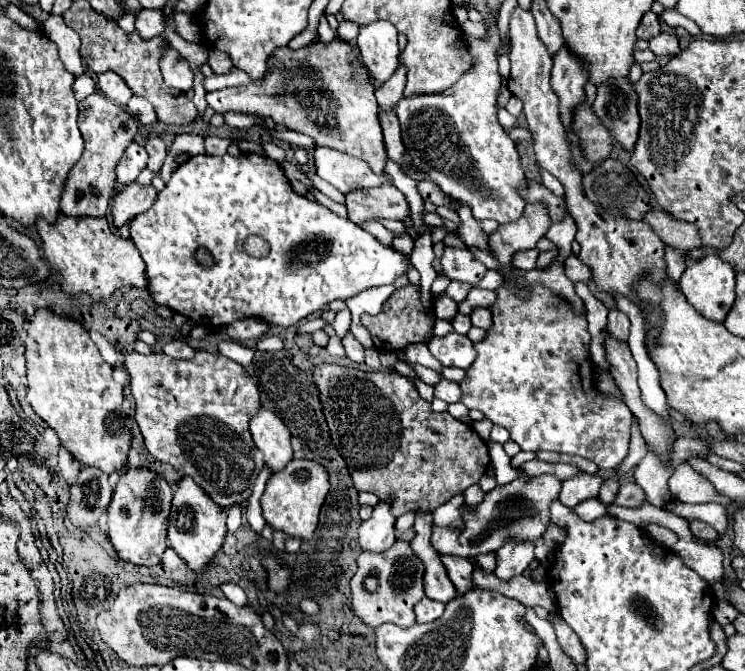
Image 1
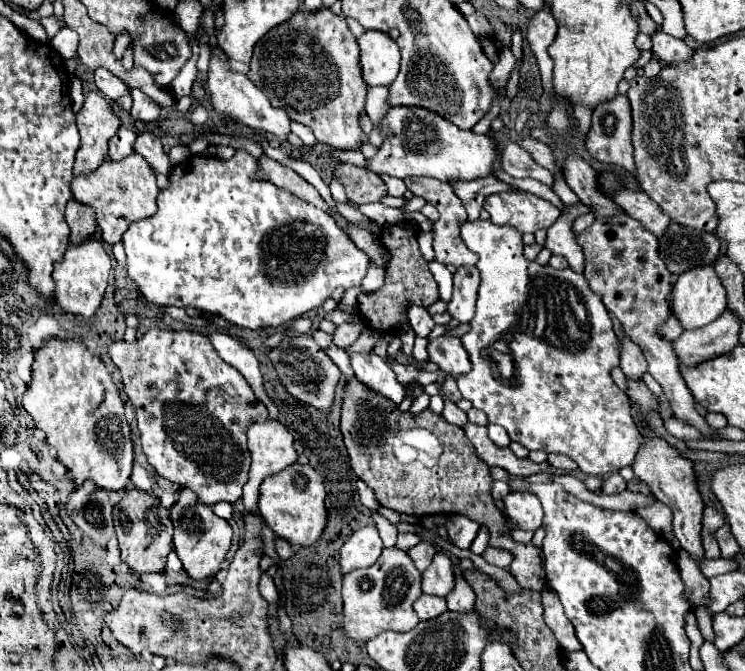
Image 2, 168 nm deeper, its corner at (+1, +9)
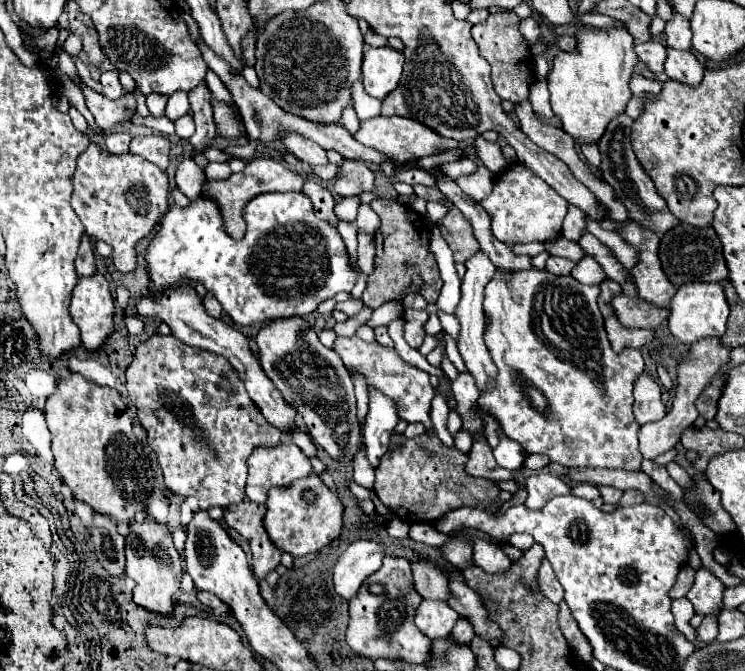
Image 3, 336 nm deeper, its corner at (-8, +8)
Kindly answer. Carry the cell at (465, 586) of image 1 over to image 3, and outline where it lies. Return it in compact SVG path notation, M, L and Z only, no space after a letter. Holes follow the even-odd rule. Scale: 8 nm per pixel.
M457 620L457 624L455 624L455 628L453 628L453 632L451 632L451 640L453 642L457 642L457 644L469 644L471 640L473 640L473 626L467 622L467 620Z

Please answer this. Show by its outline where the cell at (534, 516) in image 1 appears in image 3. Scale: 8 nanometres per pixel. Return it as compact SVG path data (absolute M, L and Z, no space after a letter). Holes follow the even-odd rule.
M415 562L411 566L413 572L413 586L423 600L443 600L451 598L449 580L441 570L431 566L429 562Z

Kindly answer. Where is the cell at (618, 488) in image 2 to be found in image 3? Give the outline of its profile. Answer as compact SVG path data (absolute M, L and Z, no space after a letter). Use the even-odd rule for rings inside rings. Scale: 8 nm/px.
M597 486L597 490L599 490L599 494L601 494L601 498L603 498L605 504L617 504L619 498L623 496L621 490L615 490L611 486Z

